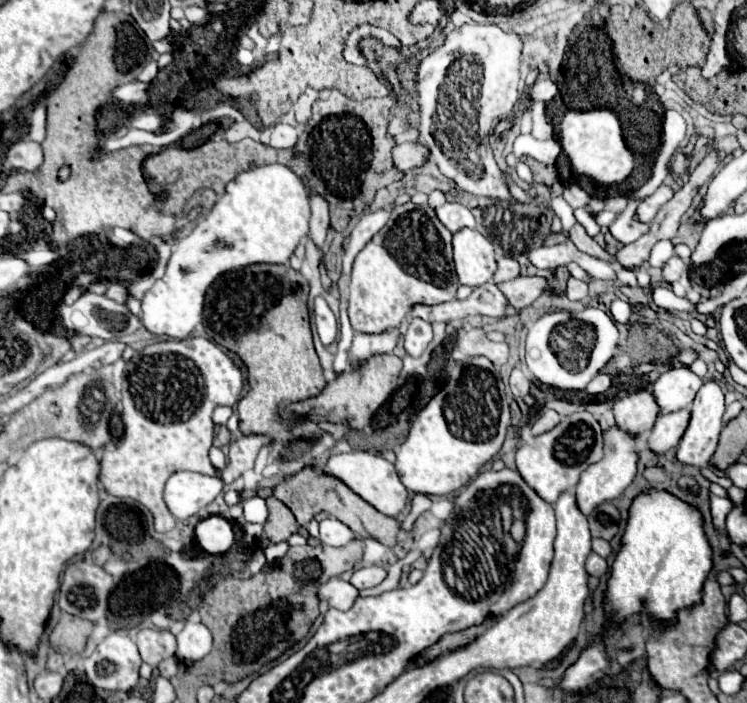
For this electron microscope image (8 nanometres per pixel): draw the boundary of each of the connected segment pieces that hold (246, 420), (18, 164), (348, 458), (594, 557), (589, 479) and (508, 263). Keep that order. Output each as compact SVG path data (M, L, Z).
M255 263L253 267L243 267L241 271L231 271L221 275L207 293L203 323L209 339L223 345L229 351L235 351L249 369L249 387L251 391L239 401L239 429L241 433L261 433L269 435L273 441L289 443L291 427L281 417L281 409L289 403L315 397L325 387L325 377L321 373L321 363L313 349L311 327L309 327L309 309L307 309L307 279L285 265L267 265Z
M21 139L15 145L9 147L7 157L5 157L5 167L7 169L15 169L15 171L37 171L39 165L43 163L43 153L41 153L41 145L29 139Z
M349 451L349 453L339 453L339 455L331 455L329 461L325 463L325 467L321 469L321 473L325 475L333 475L335 479L341 479L353 493L357 493L359 497L363 497L367 503L371 503L377 511L397 517L399 511L405 507L407 503L407 489L401 483L395 465L389 463L387 459L383 459L377 453L369 453L369 451Z
M591 553L587 557L587 573L593 575L593 577L603 577L607 575L609 567L607 567L607 561L603 557L599 557L597 553Z
M611 425L605 435L603 435L603 443L605 443L605 457L595 463L593 467L589 467L583 475L581 475L581 481L579 485L575 487L575 499L577 499L577 507L579 511L587 517L591 515L601 503L605 501L611 501L611 499L617 499L625 487L633 481L635 473L637 473L637 453L633 449L635 445L635 439L629 437L627 433L623 433L621 429L617 429L615 425Z
M499 257L493 281L501 283L501 281L511 281L515 277L519 277L519 263L513 257Z

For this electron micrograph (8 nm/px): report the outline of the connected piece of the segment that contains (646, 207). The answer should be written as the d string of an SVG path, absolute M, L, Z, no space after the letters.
M661 185L651 197L647 197L639 207L637 207L637 217L639 221L645 221L645 223L651 223L653 217L657 215L657 211L673 197L673 189L669 185Z

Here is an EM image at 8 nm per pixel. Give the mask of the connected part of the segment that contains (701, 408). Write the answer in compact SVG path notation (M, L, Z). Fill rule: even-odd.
M707 381L703 383L703 387L697 391L693 403L691 403L691 417L689 417L689 427L685 429L685 435L681 435L675 453L677 453L677 461L683 465L691 465L691 467L707 467L711 455L717 449L719 443L719 433L723 427L723 411L725 411L725 399L723 399L723 389L715 383L715 381Z

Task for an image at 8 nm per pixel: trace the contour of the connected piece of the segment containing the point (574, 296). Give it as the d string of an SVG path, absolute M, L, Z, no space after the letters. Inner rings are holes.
M575 277L567 279L567 297L571 301L581 301L587 299L587 285L583 281L577 281Z

